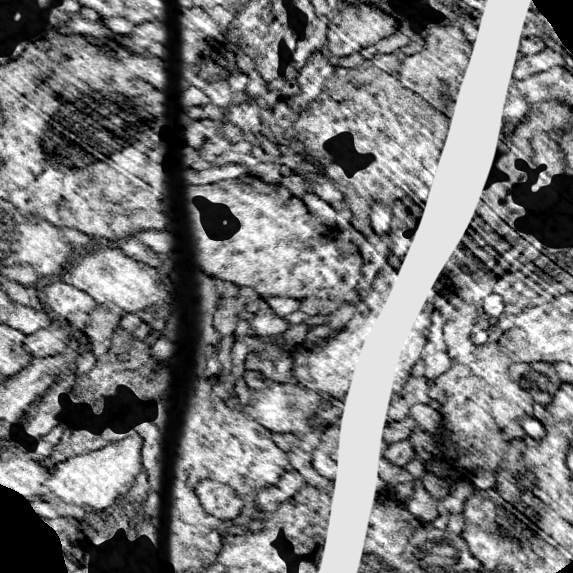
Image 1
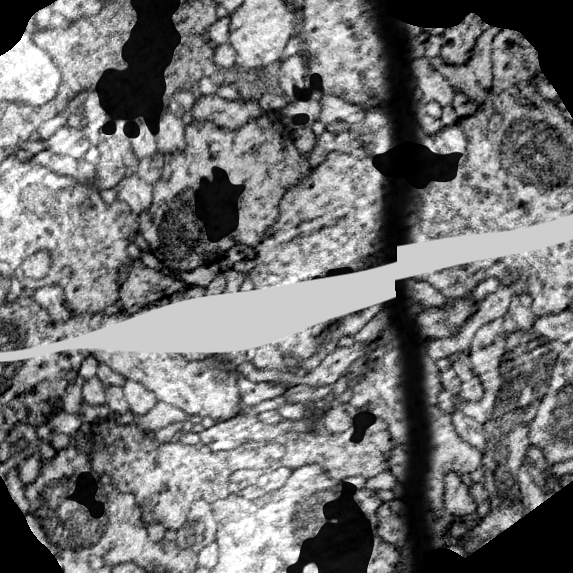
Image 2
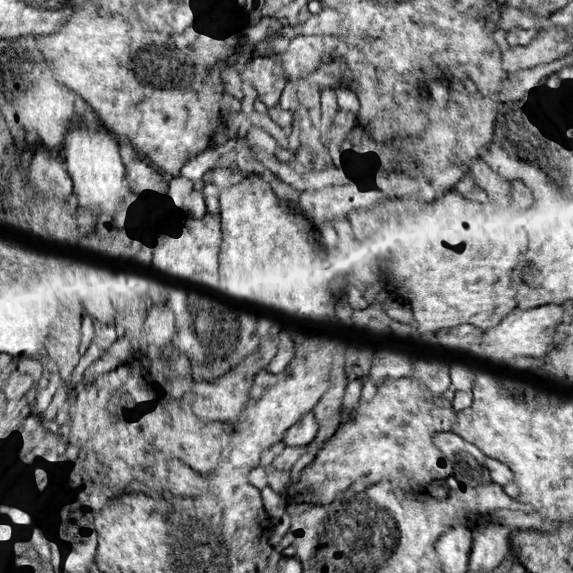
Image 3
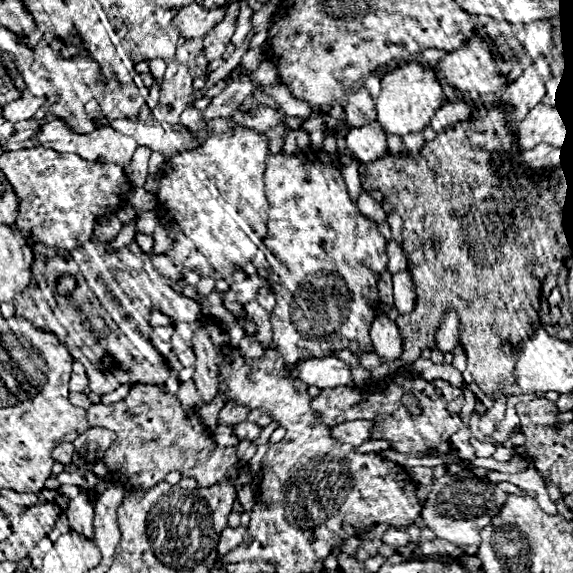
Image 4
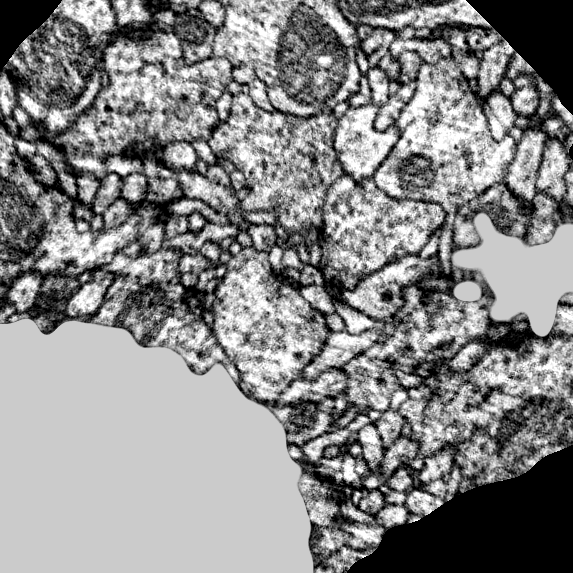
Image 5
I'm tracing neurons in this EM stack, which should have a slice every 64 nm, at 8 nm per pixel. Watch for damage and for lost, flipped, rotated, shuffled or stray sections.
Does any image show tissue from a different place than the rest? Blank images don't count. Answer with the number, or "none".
none

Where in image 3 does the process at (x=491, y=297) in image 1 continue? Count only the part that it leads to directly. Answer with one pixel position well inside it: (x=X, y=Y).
(x=462, y=380)

